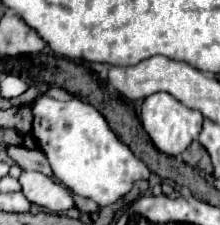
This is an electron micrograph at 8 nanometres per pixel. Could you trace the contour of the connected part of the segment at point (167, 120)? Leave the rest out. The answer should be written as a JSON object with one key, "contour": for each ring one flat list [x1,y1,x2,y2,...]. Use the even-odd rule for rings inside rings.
{"contour":[[155,92,155,94,147,96,143,106,141,106,141,124,143,124,145,132,151,136,157,150,161,150,165,154,171,154,171,156,177,156,183,150,187,150,187,146,199,136,199,132,203,128,203,116,197,110,191,110,191,108,183,106,171,94]]}

